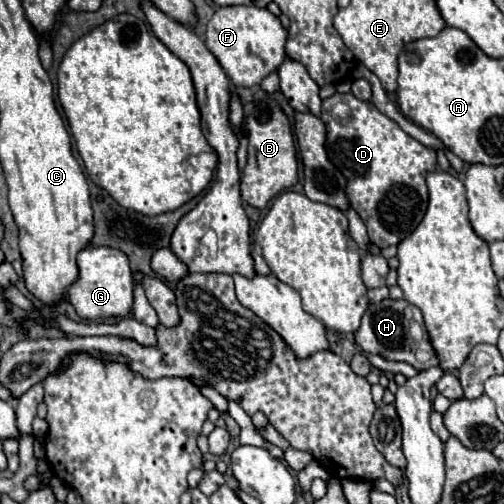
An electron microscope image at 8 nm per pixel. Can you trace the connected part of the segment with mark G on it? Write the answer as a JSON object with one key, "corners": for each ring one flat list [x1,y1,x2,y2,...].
{"corners":[[85,247,77,255,79,275,69,285,67,299,83,319,125,317,133,307,133,273,123,251,113,247]]}

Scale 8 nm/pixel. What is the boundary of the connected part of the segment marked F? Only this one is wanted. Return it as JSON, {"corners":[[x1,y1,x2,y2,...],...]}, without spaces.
{"corners":[[219,7,211,21,207,23,207,49,215,55,227,77,235,87,253,87,263,81,271,71,275,71,285,61,287,29,281,25,279,17,261,7]]}

